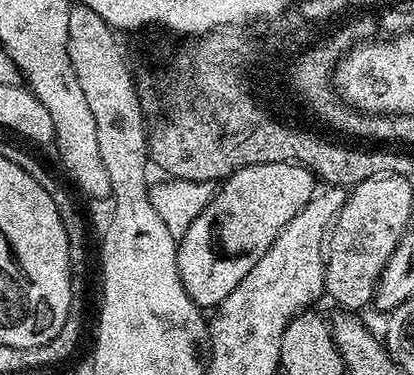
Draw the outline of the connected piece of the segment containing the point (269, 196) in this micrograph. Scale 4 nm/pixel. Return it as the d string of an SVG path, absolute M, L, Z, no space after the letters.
M266 162L232 173L215 189L212 201L194 218L190 230L179 237L176 261L186 294L190 294L201 310L219 306L234 286L258 266L258 258L274 246L274 238L282 234L286 222L290 222L317 191L316 177L302 164Z

